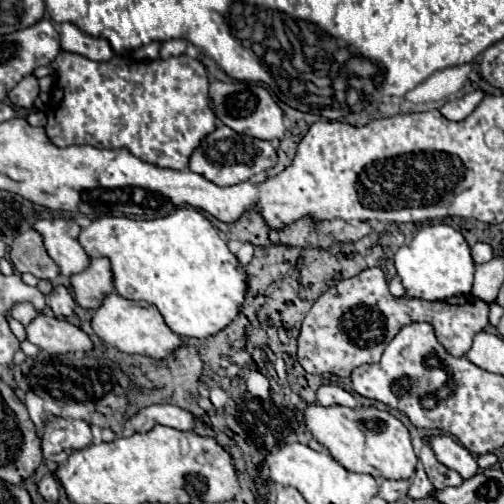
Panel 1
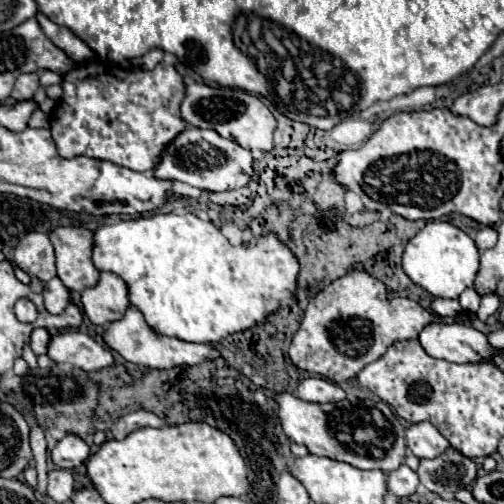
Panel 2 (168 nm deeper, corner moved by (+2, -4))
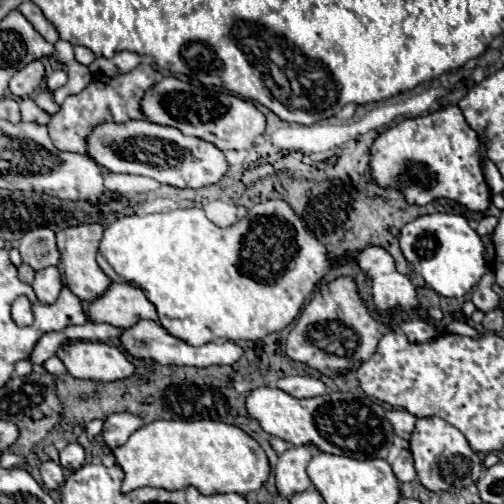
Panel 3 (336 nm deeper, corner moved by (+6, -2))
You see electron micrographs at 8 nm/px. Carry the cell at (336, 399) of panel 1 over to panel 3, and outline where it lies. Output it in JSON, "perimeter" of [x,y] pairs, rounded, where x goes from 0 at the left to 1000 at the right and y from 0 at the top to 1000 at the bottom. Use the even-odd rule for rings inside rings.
{"perimeter":[[[611,744],[552,752],[548,768],[567,776],[579,788],[591,788],[591,792],[599,792],[599,788],[631,788],[631,784],[643,784],[651,776],[651,768],[635,752],[623,752],[623,748],[611,748]]]}

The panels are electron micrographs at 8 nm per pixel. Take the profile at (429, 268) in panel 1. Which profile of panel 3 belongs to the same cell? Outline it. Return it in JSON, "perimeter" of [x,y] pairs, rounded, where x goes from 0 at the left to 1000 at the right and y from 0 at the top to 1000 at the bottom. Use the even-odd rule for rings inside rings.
{"perimeter":[[[857,423],[857,427],[841,427],[841,431],[821,435],[817,442],[802,446],[802,454],[794,462],[794,494],[806,510],[806,518],[817,526],[817,534],[841,550],[845,565],[881,589],[925,585],[948,562],[948,554],[968,538],[968,530],[960,522],[960,482],[917,427]]]}

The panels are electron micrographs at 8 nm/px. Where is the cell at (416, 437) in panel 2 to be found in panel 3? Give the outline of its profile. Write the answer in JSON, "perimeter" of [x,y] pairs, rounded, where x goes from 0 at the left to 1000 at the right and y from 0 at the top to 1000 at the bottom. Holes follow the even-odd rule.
{"perimeter":[[[782,812],[782,815],[770,815],[770,831],[778,835],[782,843],[782,859],[806,875],[817,871],[817,859],[821,859],[821,839],[825,839],[825,827],[813,823],[810,815],[802,812]]]}

